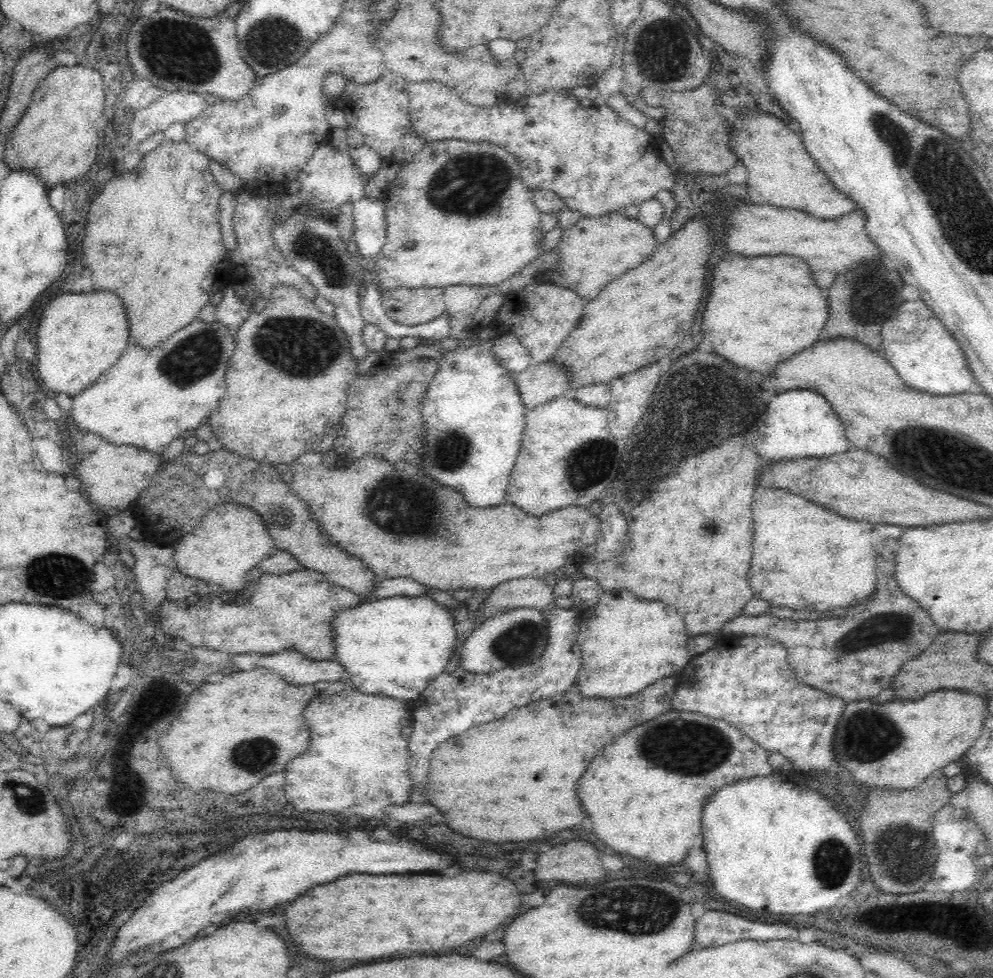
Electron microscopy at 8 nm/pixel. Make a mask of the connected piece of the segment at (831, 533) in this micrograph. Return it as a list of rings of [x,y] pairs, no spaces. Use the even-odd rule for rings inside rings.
[[[758,487],[755,490],[754,496],[754,504],[752,504],[752,512],[754,512],[754,542],[752,542],[752,546],[754,546],[754,550],[752,550],[752,568],[750,568],[750,576],[748,576],[748,582],[750,582],[750,586],[752,586],[752,590],[754,590],[754,594],[758,596],[758,598],[762,598],[766,602],[770,602],[773,606],[780,606],[784,608],[790,608],[790,610],[805,610],[805,611],[816,611],[816,612],[827,612],[828,610],[832,610],[834,608],[838,608],[838,606],[852,606],[852,604],[857,605],[858,603],[862,603],[872,592],[874,592],[874,586],[876,586],[876,553],[874,548],[874,552],[872,552],[872,524],[868,524],[868,522],[856,522],[856,520],[848,520],[848,518],[842,516],[838,516],[838,514],[832,514],[830,510],[826,510],[826,508],[822,508],[822,506],[818,506],[818,504],[812,504],[812,501],[808,502],[807,498],[803,496],[794,494],[789,490],[784,488],[762,488]]]

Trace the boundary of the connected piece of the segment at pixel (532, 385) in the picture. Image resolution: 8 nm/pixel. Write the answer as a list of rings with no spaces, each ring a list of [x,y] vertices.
[[[551,359],[541,363],[532,363],[524,372],[513,373],[522,403],[528,410],[541,404],[566,398],[573,391],[571,374],[563,365]]]

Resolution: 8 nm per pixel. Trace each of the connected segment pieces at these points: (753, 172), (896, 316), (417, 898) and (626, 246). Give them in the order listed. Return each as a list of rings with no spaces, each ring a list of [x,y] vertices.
[[[756,109],[744,111],[740,116],[741,123],[731,126],[731,147],[749,172],[747,186],[755,188],[764,202],[804,211],[820,220],[837,219],[856,210],[855,202],[833,185],[810,156],[801,132],[788,129],[776,116]]]
[[[922,299],[900,304],[884,322],[881,335],[882,354],[910,388],[938,396],[958,395],[976,388],[960,343]]]
[[[478,870],[462,872],[462,874],[456,874],[454,878],[448,878],[448,876],[420,876],[420,874],[390,874],[390,876],[352,874],[352,876],[338,878],[336,882],[330,882],[330,884],[316,886],[312,890],[308,890],[306,894],[302,894],[298,900],[294,900],[286,908],[284,916],[286,916],[286,928],[290,932],[290,940],[294,944],[298,944],[300,950],[304,950],[306,954],[316,956],[320,960],[334,960],[334,958],[340,958],[340,960],[370,960],[370,958],[388,958],[388,956],[394,956],[394,954],[402,954],[402,952],[406,954],[406,952],[418,952],[418,950],[422,950],[422,954],[434,954],[434,952],[440,952],[440,950],[446,950],[446,948],[462,946],[462,944],[466,944],[470,940],[476,940],[476,938],[492,932],[500,924],[510,922],[520,912],[520,906],[522,906],[520,892],[514,886],[514,882],[504,878],[498,872],[488,872],[488,870],[482,870],[482,872],[478,872]]]
[[[620,211],[597,217],[580,217],[576,224],[564,228],[558,252],[560,258],[548,272],[548,278],[561,288],[570,288],[585,301],[592,300],[628,270],[648,261],[658,244],[651,228],[637,218],[626,217]]]

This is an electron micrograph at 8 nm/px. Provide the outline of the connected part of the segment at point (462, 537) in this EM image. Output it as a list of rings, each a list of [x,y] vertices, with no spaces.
[[[308,452],[300,455],[296,460],[289,464],[288,471],[293,473],[293,479],[289,482],[291,491],[298,495],[309,506],[316,520],[321,524],[323,531],[330,537],[332,542],[335,542],[342,550],[350,552],[352,556],[358,556],[362,562],[375,574],[378,579],[391,579],[408,576],[424,586],[439,588],[440,590],[454,591],[461,588],[466,590],[482,590],[484,588],[493,589],[495,586],[506,582],[507,580],[523,579],[526,577],[534,577],[538,579],[544,578],[546,574],[555,576],[563,575],[565,568],[569,562],[579,563],[584,560],[582,550],[588,546],[595,546],[600,534],[600,519],[598,515],[590,513],[586,507],[569,506],[550,511],[544,516],[528,516],[528,513],[522,511],[512,502],[504,502],[502,504],[482,508],[470,508],[466,499],[460,492],[454,492],[448,486],[438,484],[436,480],[424,476],[424,474],[416,474],[416,476],[408,476],[404,470],[394,470],[392,463],[376,457],[376,455],[366,455],[361,459],[356,459],[354,463],[349,463],[345,467],[335,466],[334,469],[326,468],[322,464],[322,454],[320,452]]]

